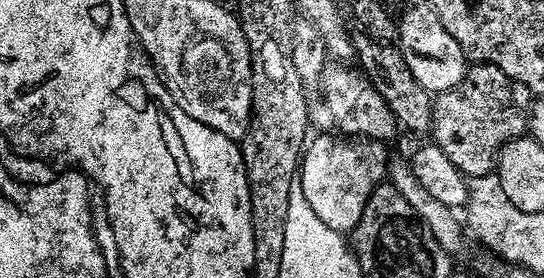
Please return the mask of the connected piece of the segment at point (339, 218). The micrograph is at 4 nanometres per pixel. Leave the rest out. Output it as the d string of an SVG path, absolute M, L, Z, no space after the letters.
M347 134L331 135L313 135L307 141L304 155L300 157L298 183L314 214L318 214L330 230L348 234L362 218L362 210L372 191L387 177L390 155L381 141Z

